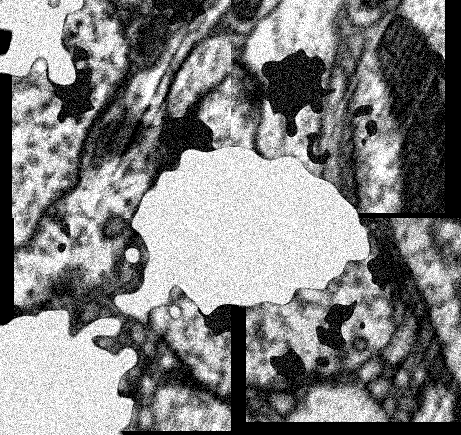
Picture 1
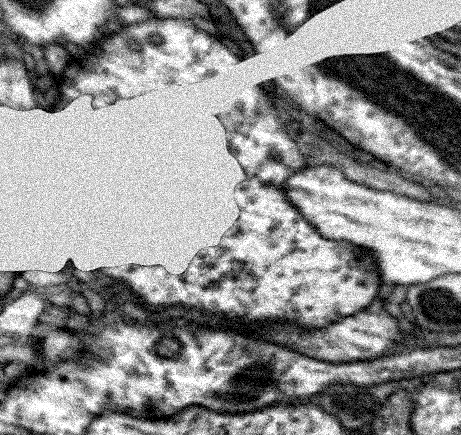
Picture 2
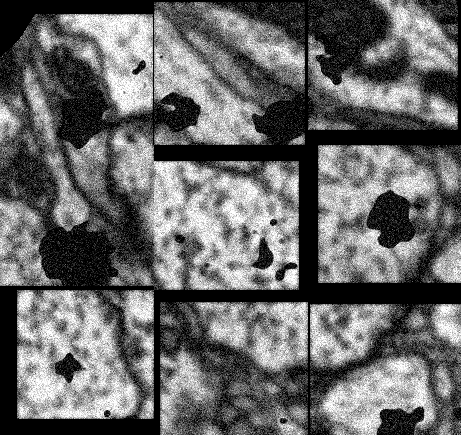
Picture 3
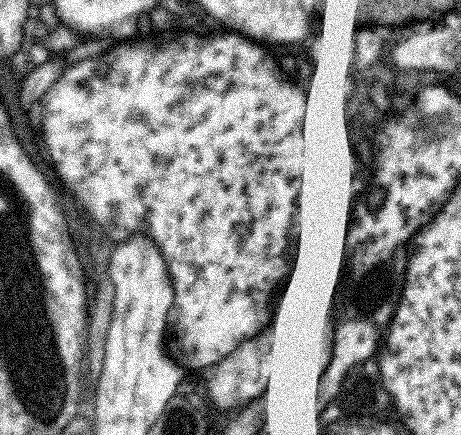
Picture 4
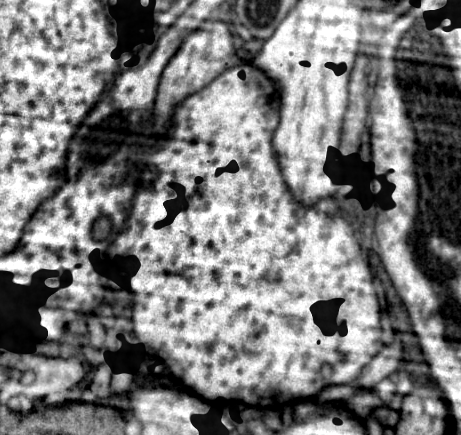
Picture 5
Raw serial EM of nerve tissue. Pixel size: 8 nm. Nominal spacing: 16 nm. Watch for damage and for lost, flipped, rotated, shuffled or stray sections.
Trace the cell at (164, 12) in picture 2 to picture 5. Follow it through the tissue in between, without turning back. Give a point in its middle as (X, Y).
(388, 361)

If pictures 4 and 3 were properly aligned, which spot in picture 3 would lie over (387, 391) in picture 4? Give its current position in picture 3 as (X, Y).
(17, 198)

